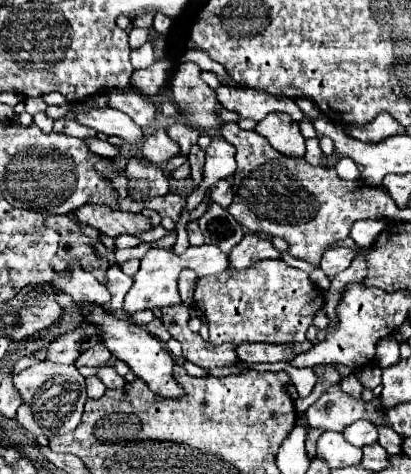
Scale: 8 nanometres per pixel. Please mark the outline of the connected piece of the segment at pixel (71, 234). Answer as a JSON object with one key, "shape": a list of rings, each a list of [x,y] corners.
{"shape":[[[50,215],[46,217],[46,227],[56,229],[60,233],[60,249],[52,259],[52,269],[56,273],[68,273],[68,269],[78,263],[80,269],[92,271],[98,281],[106,281],[106,269],[98,269],[106,265],[106,247],[88,235],[66,215]]]}

